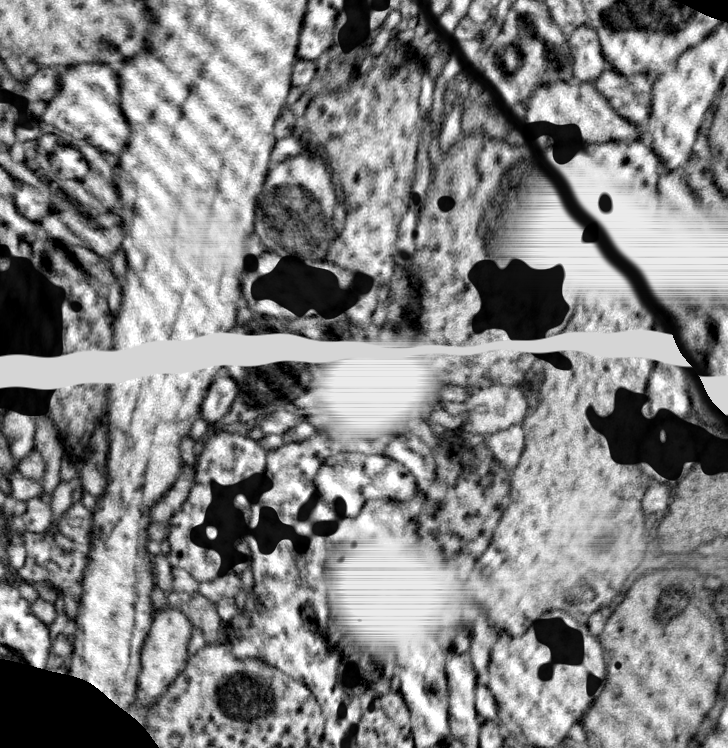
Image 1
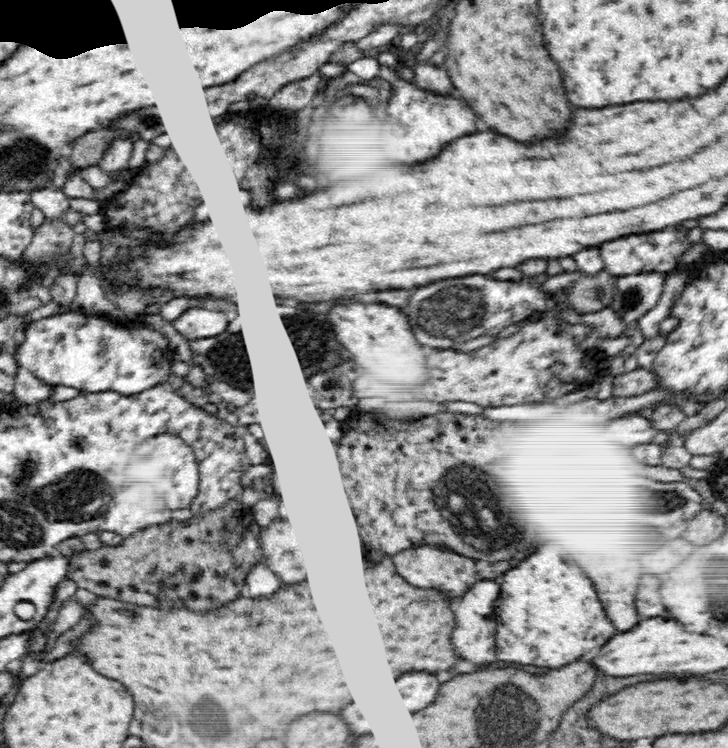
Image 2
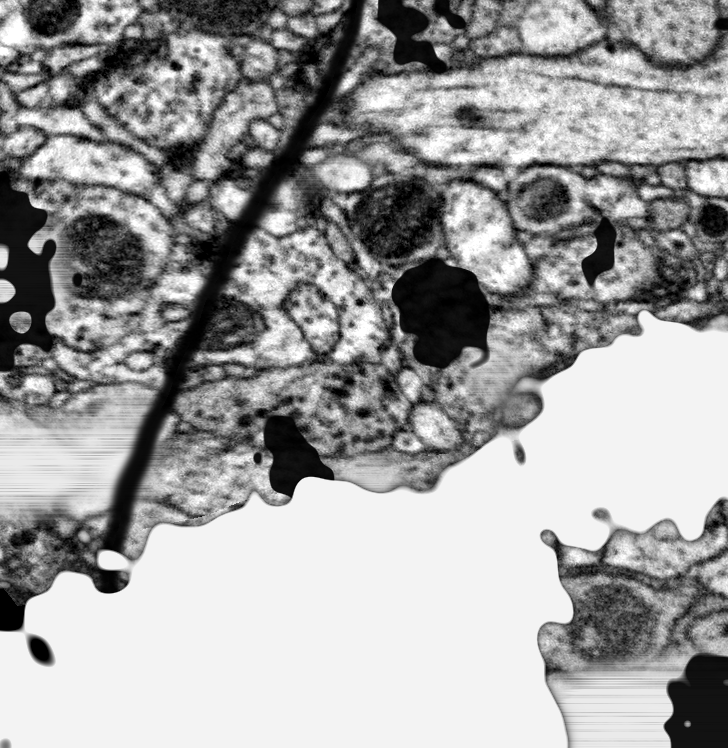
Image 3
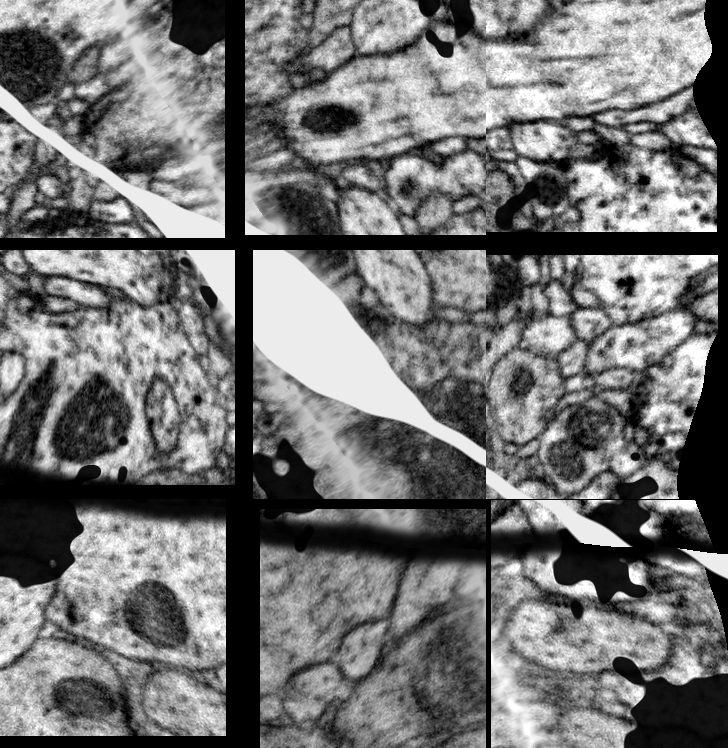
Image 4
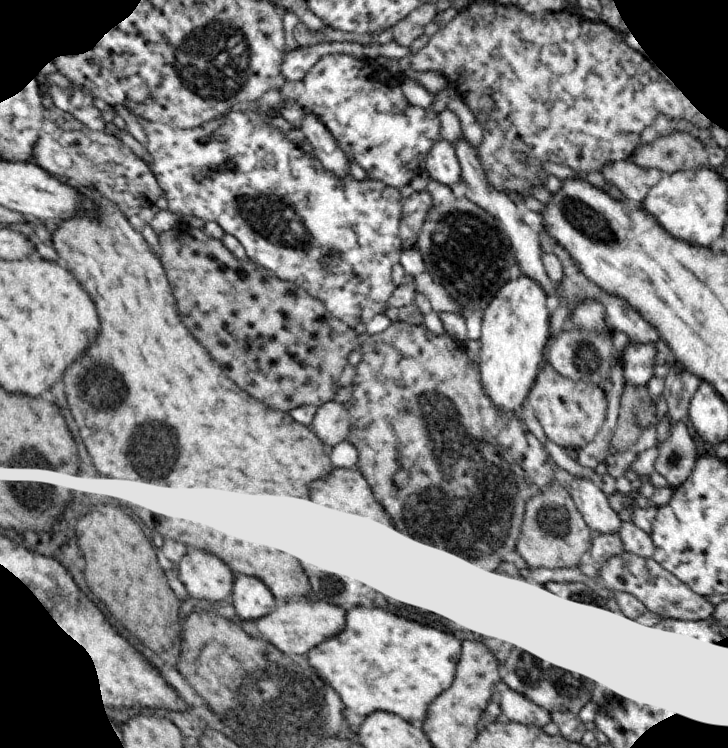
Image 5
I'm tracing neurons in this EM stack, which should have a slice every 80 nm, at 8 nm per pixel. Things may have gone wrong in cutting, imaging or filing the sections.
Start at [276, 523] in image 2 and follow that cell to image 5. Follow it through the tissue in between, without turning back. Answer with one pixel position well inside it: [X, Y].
[330, 424]

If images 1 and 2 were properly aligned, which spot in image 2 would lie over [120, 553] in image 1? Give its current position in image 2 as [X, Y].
[33, 276]

